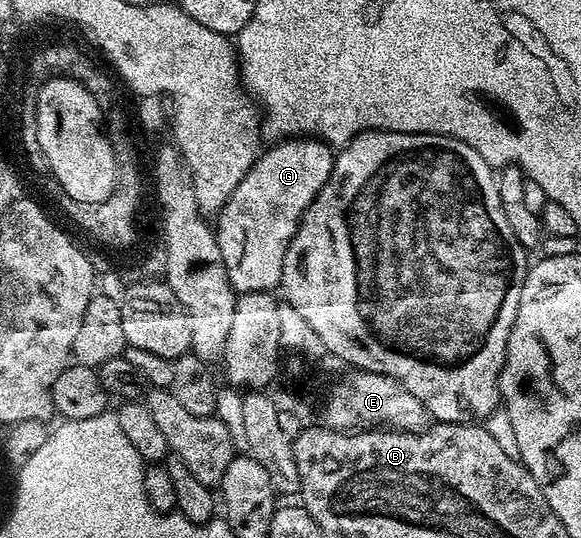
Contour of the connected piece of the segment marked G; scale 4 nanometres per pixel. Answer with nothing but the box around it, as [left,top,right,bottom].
[215,137,334,292]

